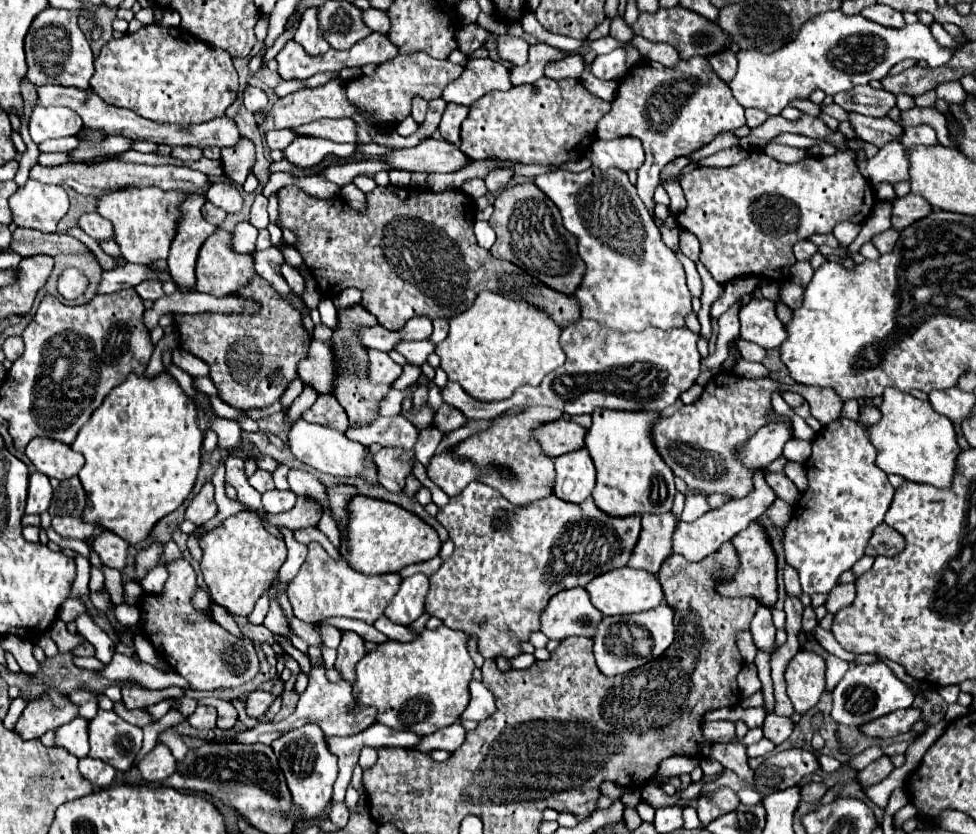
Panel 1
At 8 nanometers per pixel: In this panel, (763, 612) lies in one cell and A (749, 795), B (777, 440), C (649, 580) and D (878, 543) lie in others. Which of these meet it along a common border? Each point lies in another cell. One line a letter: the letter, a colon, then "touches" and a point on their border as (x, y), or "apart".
A: apart
B: apart
C: apart
D: apart

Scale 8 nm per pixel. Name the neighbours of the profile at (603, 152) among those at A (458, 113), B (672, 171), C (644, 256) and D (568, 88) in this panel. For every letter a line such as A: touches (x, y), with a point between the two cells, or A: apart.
A: apart
B: apart
C: touches (610, 168)
D: touches (589, 146)

